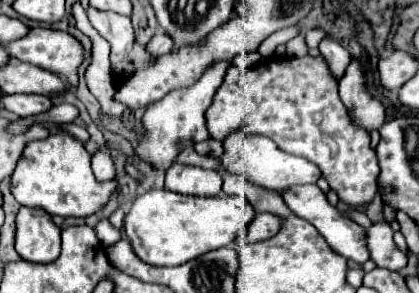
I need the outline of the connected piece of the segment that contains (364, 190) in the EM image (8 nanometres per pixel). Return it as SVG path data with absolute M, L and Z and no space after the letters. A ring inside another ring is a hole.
M302 56L302 58L274 58L244 72L236 64L230 64L220 88L214 94L212 106L206 110L206 128L210 138L222 141L232 132L244 132L248 136L266 136L284 148L286 152L300 154L312 160L320 170L330 188L338 194L346 206L366 206L376 196L376 176L380 172L376 152L370 148L370 134L360 128L348 114L346 106L338 96L338 80L332 76L324 56Z

